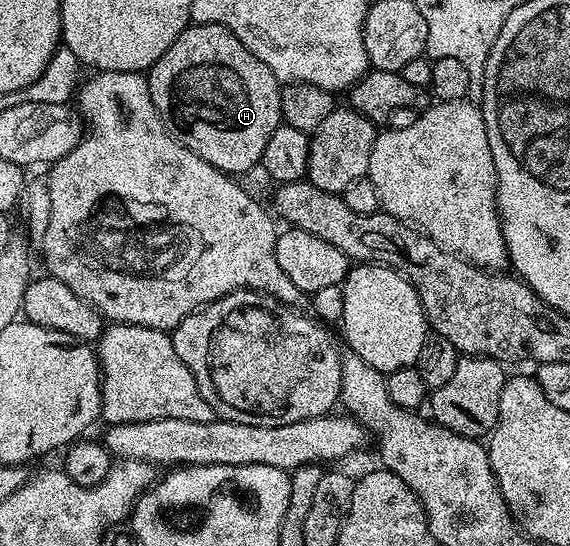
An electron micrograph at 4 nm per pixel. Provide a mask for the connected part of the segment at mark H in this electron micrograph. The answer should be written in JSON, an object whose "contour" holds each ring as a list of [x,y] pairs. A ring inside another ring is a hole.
{"contour":[[[197,22],[188,24],[165,48],[151,69],[145,74],[149,84],[149,92],[153,96],[153,104],[157,108],[163,127],[169,131],[182,146],[188,146],[201,160],[213,164],[224,174],[240,176],[263,161],[265,144],[269,144],[269,136],[283,122],[281,116],[281,83],[269,72],[229,28],[221,24],[205,24]]]}

